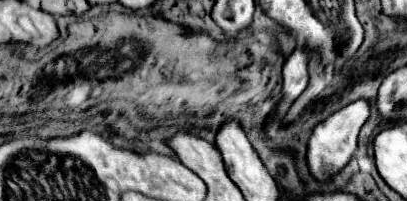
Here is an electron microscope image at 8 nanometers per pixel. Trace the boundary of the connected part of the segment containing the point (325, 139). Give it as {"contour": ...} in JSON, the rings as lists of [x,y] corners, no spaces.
{"contour":[[[353,101],[313,129],[313,135],[307,145],[307,167],[309,167],[311,177],[315,177],[321,183],[329,181],[337,171],[341,171],[349,163],[349,159],[357,151],[359,129],[369,117],[369,113],[371,113],[371,107],[367,101]]]}

